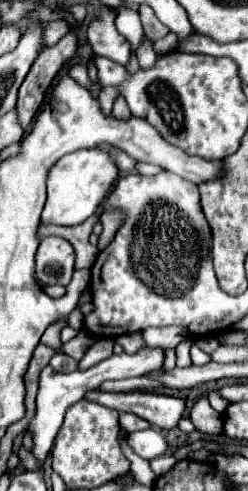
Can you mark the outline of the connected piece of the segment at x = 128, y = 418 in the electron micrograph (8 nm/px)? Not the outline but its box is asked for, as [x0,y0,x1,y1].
[119,413,151,433]

